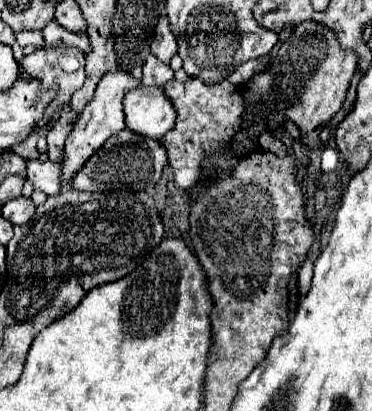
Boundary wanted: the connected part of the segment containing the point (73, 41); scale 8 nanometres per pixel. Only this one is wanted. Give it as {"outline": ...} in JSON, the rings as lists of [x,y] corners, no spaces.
{"outline":[[[51,20],[43,30],[43,48],[59,48],[59,46],[75,46],[83,52],[89,52],[87,34],[69,34],[61,24]]]}

